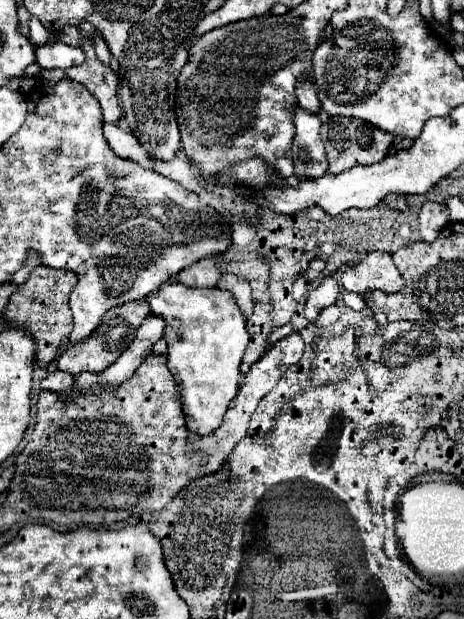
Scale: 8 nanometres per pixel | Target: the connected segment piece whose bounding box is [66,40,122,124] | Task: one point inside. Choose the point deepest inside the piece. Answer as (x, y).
(101, 80)

